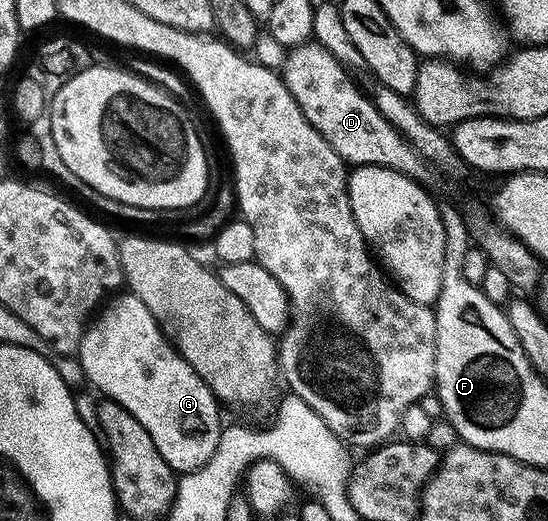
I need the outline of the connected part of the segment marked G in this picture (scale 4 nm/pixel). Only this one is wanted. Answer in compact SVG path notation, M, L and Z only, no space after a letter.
M120 292L111 297L85 327L76 359L83 370L85 381L102 392L105 399L126 408L138 420L138 424L150 433L162 458L178 474L197 470L218 448L218 440L223 430L219 401L196 370L167 340L144 302L131 292Z

